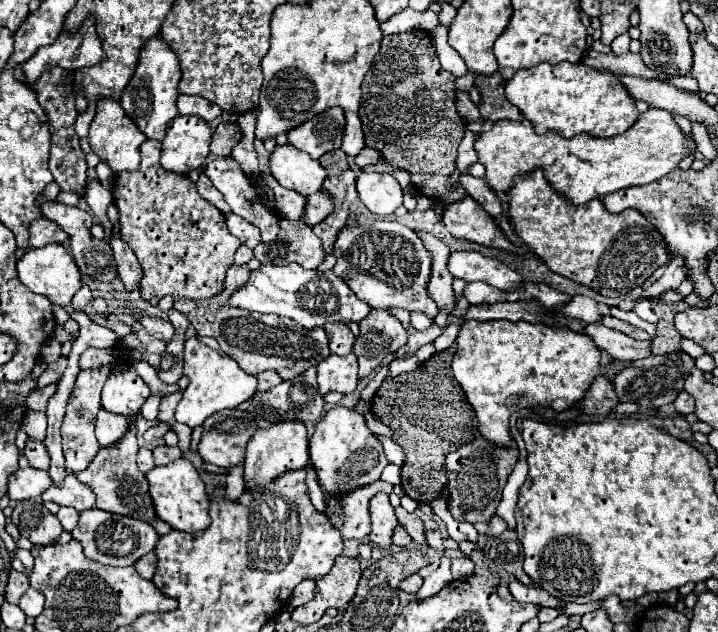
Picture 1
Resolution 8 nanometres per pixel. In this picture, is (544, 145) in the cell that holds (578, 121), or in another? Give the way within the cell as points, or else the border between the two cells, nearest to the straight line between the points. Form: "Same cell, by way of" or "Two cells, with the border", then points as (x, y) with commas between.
Two cells, with the border (529, 123), (532, 123), (533, 131), (537, 135), (557, 132), (557, 135), (563, 136), (565, 139), (572, 139), (579, 135), (590, 135), (600, 139)

